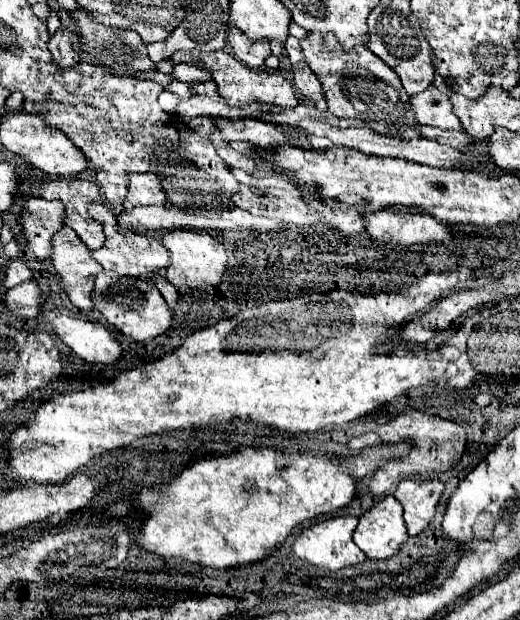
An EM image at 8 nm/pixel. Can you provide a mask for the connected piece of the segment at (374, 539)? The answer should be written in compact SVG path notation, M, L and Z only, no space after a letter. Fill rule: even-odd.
M385 496L371 510L359 518L359 526L353 532L353 542L373 560L385 560L395 554L393 544L403 546L407 542L407 528L403 522L403 506L395 496Z

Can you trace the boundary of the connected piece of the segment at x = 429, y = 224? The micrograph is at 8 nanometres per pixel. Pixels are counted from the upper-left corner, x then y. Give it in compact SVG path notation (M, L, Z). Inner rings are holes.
M377 212L375 216L365 216L365 232L375 240L401 246L445 242L451 238L447 224L423 212Z

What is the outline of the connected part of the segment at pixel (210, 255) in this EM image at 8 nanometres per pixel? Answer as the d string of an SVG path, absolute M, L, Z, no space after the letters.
M167 232L163 234L163 246L169 250L169 266L165 270L165 278L173 286L187 286L187 288L207 288L219 286L219 280L227 276L227 254L223 244L203 232Z

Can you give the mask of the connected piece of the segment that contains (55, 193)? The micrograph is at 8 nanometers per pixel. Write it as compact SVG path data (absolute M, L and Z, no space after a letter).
M53 178L45 180L41 184L39 194L45 200L61 200L65 206L65 216L63 224L75 230L75 234L81 238L83 244L87 244L89 250L97 250L105 242L105 234L99 222L95 222L87 206L91 202L101 202L99 186L89 182L89 180L67 180L67 178Z

